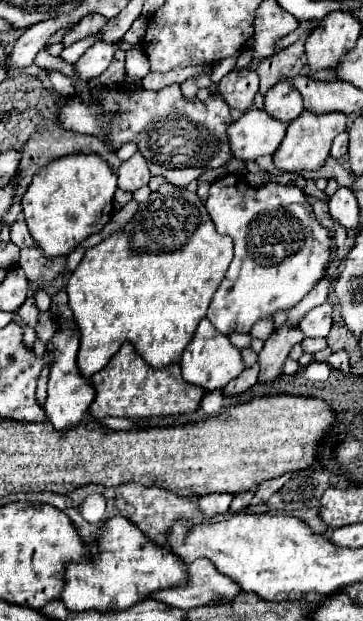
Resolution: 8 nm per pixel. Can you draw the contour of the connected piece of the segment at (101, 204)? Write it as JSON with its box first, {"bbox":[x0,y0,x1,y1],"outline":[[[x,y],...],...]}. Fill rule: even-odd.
{"bbox":[22,153,116,255],"outline":[[[76,153],[50,161],[34,177],[22,195],[22,213],[36,245],[48,255],[68,255],[80,241],[98,233],[114,215],[116,173],[96,153]]]}

